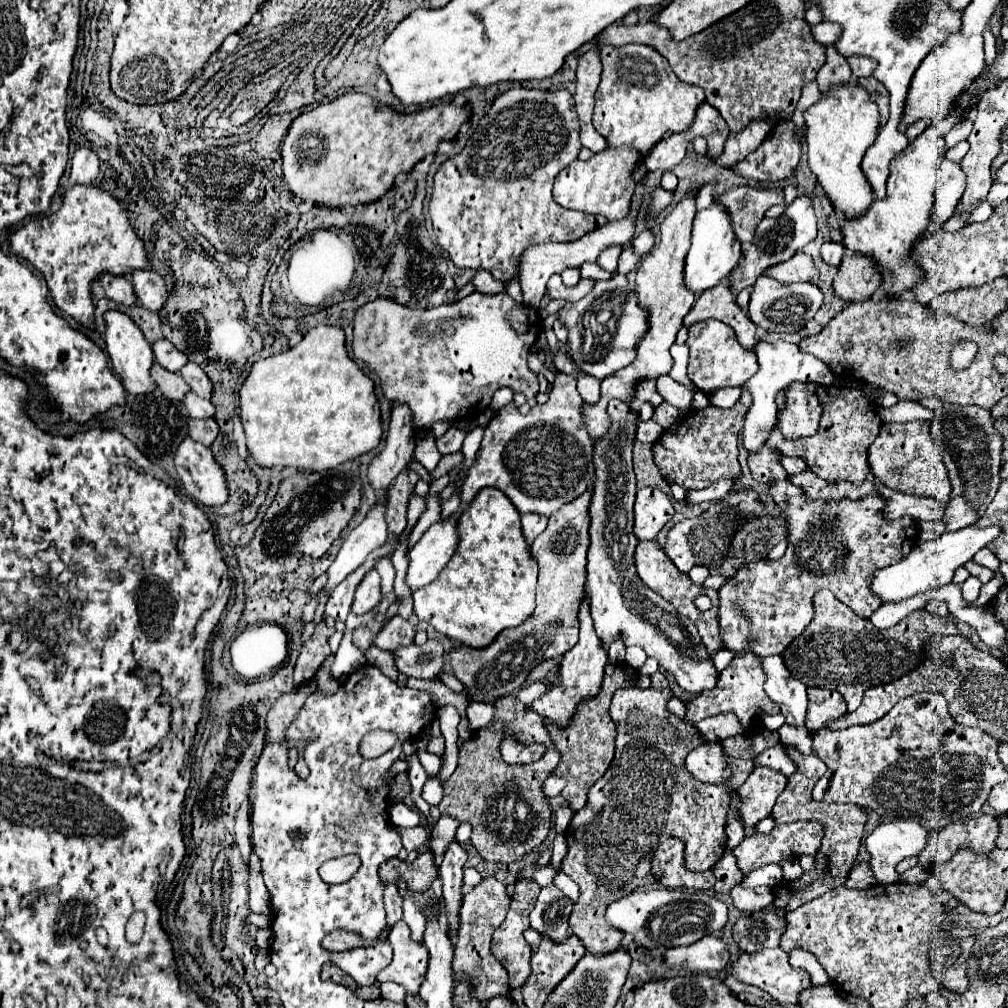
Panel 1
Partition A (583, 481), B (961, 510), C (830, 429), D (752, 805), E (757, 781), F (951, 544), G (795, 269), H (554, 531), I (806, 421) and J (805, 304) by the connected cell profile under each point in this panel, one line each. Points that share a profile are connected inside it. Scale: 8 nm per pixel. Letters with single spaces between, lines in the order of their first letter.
A
B
C
D E
F
G
H
I
J

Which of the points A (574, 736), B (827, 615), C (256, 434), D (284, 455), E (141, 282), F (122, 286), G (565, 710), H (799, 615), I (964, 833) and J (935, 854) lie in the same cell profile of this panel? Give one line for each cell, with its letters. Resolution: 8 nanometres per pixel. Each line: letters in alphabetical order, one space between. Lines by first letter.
A
B
C D
E
F
G
H
I J

